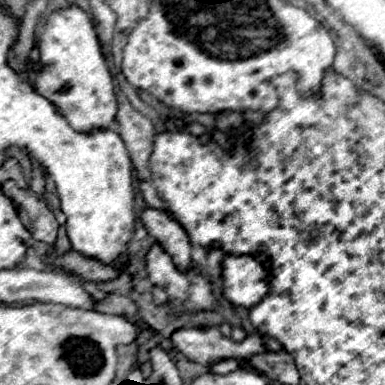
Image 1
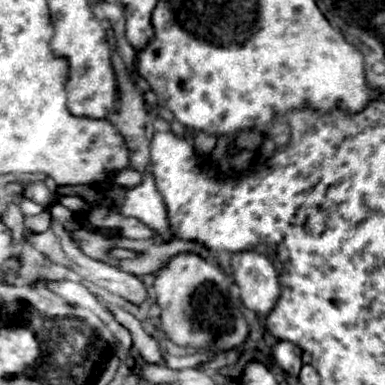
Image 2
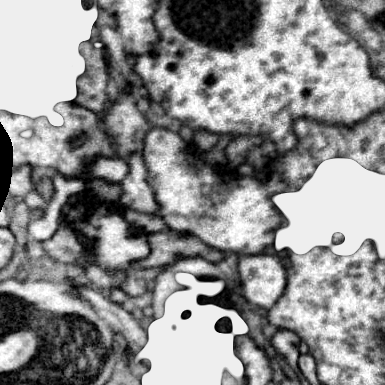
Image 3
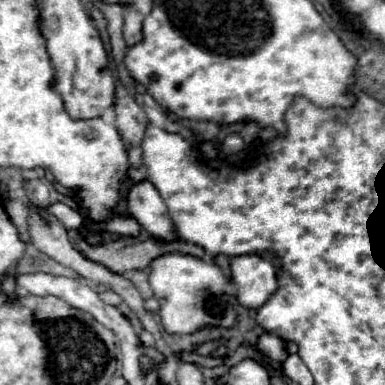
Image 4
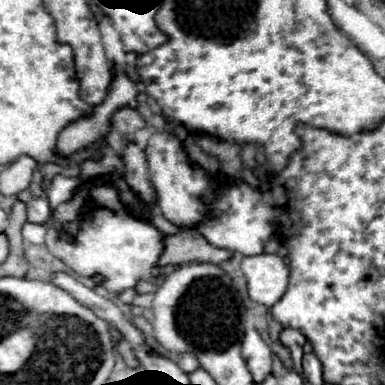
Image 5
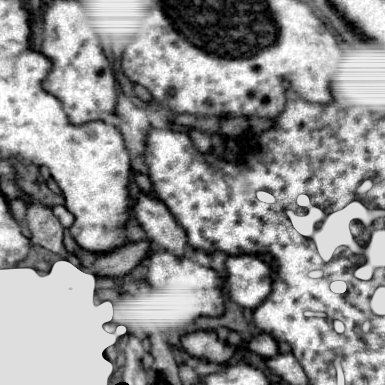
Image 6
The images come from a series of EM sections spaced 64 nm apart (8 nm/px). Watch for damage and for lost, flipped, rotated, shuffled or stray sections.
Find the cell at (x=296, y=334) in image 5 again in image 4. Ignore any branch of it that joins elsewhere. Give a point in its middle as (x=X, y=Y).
(x=271, y=345)

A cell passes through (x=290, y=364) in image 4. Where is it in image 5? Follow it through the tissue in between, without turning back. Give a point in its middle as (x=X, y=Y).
(x=313, y=369)

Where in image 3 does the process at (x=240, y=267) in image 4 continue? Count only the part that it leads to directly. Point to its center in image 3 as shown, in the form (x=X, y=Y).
(x=263, y=277)

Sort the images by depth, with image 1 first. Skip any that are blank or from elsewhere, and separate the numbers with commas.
1, 6, 4, 2, 3, 5

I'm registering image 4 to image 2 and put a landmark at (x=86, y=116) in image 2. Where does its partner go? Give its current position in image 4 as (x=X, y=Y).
(x=83, y=112)

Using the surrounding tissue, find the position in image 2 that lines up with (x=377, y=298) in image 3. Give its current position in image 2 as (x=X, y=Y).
(x=380, y=307)

